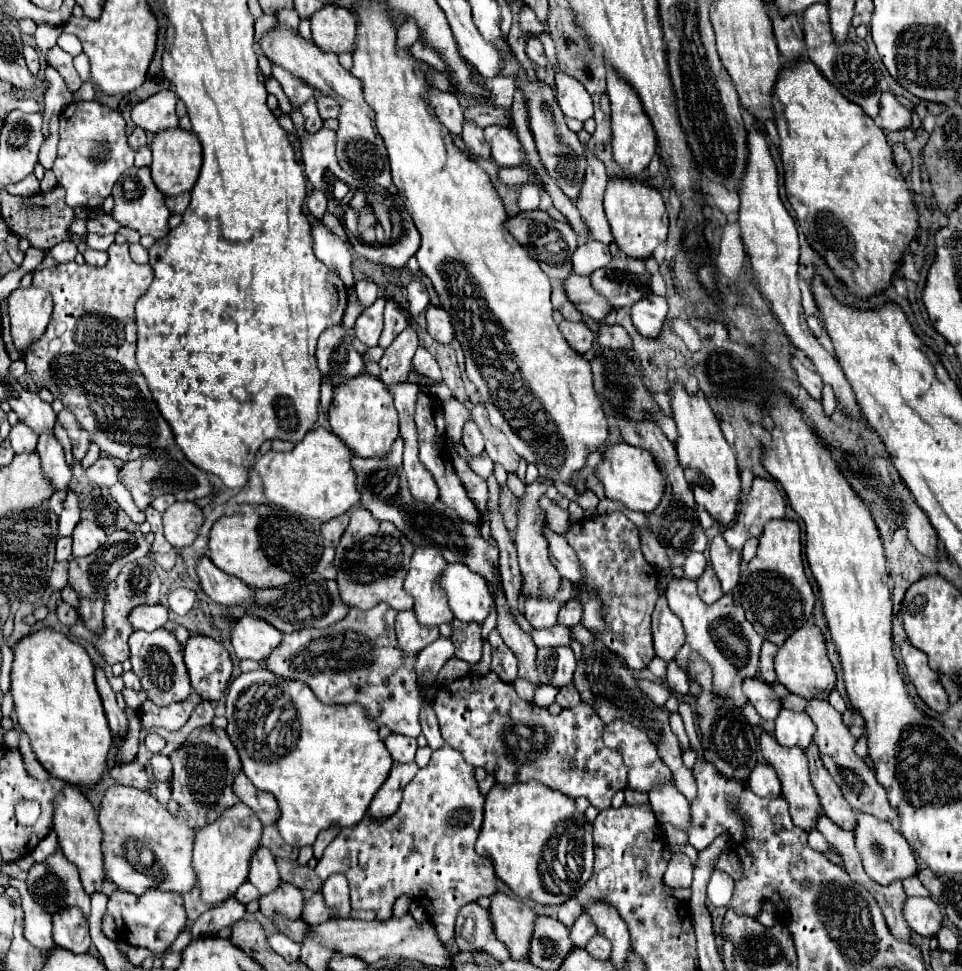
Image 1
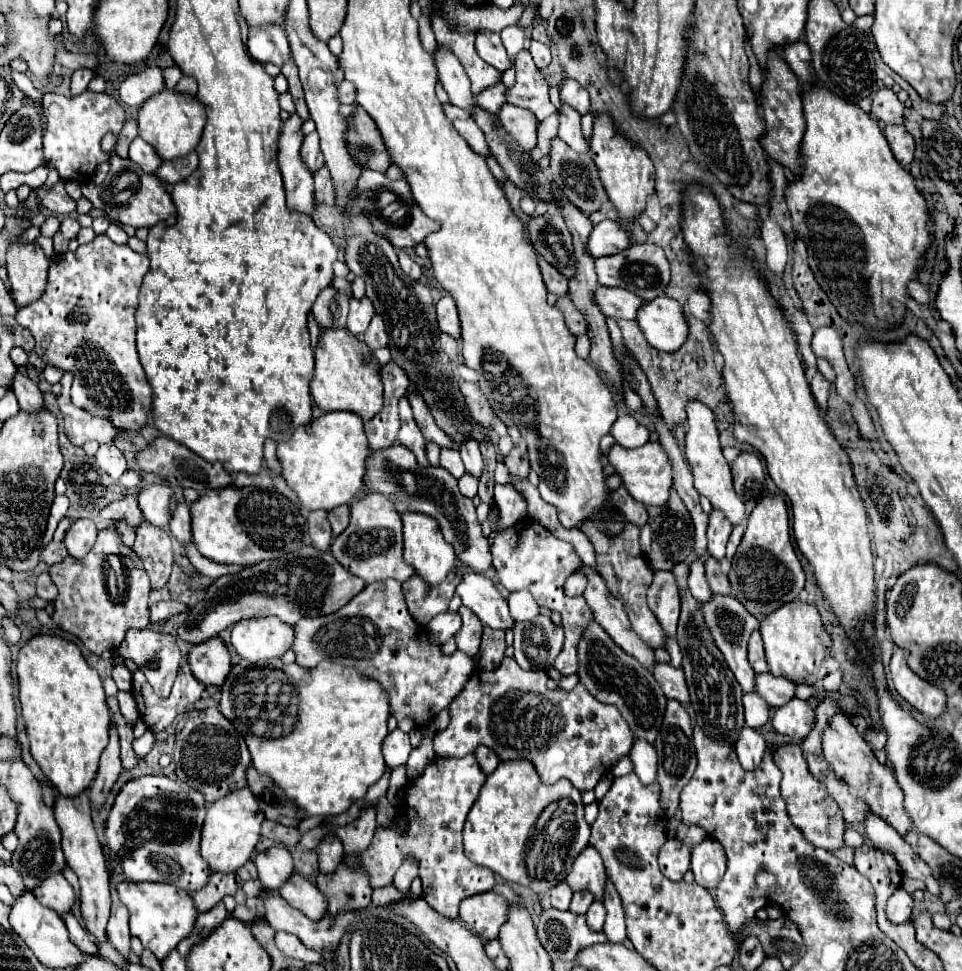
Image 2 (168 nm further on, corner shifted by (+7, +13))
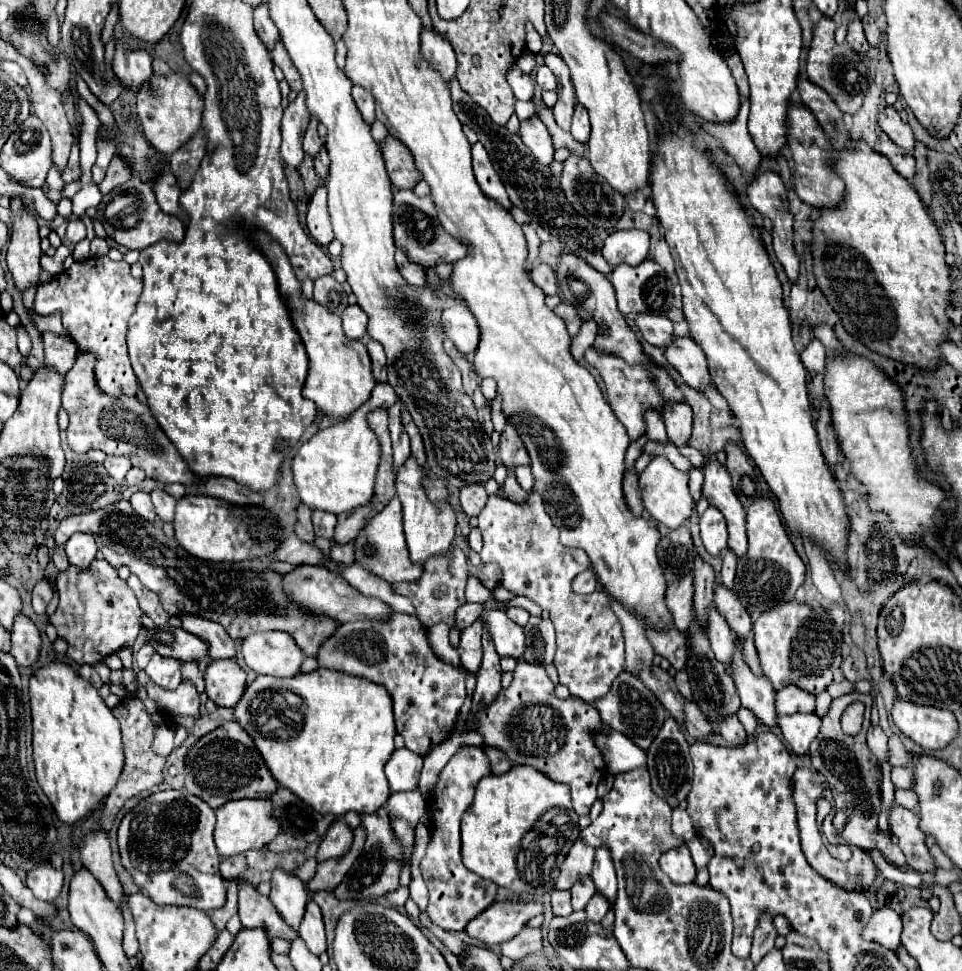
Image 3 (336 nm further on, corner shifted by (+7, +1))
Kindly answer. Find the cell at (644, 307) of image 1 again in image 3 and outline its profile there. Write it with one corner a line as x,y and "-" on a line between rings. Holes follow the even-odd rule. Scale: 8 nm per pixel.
673,336
673,342
663,348
667,362
683,374
685,384
695,390
703,390
711,382
703,350
693,342
691,336

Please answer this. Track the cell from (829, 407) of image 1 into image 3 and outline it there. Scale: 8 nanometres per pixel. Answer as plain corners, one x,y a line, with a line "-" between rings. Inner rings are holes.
813,340
803,352
801,352
801,362
809,372
825,374
827,370
827,352
819,340

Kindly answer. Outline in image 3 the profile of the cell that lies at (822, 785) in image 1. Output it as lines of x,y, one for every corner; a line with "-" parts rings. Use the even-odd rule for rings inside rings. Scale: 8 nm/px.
849,692
845,696
839,696
831,702
829,706
829,712
821,718
821,732
817,734
817,738
813,740
811,744
811,766
813,770
817,770
819,774
823,774
825,782
833,788
837,788
837,792
833,792
833,800
835,800
835,818
833,818
833,826
837,828
841,840
845,844
853,844
853,846
859,846
863,850
881,850
893,864
897,866
905,866
905,856
903,852
891,844
889,836
885,836
879,828
877,828
877,818
879,818
879,812
881,812
881,804
879,804
879,798
875,796
875,792
871,792
871,796
865,796
865,810
861,808
861,802
863,802
863,796
859,792
857,786
877,786
879,784
879,762
877,758
869,752
867,748
867,740
865,740
865,734
867,734
867,728
869,728
869,714
871,714
871,702
873,698
869,694
859,694
859,692
-
855,700
861,700
865,704
865,720
863,720
863,730
857,734
857,736
845,736
843,730
841,730
841,724
839,724
839,718
845,710
847,704
855,702

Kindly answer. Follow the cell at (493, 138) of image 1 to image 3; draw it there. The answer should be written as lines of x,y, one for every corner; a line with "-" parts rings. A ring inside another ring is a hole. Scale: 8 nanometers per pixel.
539,118
523,120
521,126
519,126
519,136
521,136
523,144
533,152
537,162
547,166
553,160
555,150
553,150
553,144
551,144
551,136
549,136
545,124

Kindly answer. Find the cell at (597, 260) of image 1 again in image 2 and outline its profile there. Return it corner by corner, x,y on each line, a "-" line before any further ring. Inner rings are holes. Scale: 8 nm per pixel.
603,220
589,236
589,250
593,258
617,254
633,244
631,232
621,220

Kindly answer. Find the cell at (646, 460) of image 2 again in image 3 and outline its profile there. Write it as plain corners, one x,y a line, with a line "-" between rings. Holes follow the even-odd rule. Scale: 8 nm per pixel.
655,456
649,462
649,466
639,474
639,492
641,492
641,500
643,500
645,510
653,516
653,520
665,524
667,528
677,528
691,516
693,500
689,494
687,480
689,480
689,474
679,472
667,458

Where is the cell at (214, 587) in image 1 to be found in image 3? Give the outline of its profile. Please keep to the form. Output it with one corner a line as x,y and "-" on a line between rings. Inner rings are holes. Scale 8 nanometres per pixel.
153,490
151,498
153,498
153,506
155,506
159,520
161,522
173,522
177,500
173,496
169,496
165,490

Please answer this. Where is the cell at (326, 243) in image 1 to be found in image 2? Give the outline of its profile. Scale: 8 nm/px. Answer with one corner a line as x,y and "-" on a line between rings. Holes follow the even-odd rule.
291,114
283,122
277,156
279,156
279,168
283,174
289,208
313,216
313,174
301,160
303,122
305,120
299,114

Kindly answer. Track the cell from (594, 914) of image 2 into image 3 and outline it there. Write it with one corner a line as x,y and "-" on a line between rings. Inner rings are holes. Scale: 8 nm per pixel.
595,894
595,896
591,898
591,902
587,904
585,912
587,912
589,922
597,922
597,924
599,924
599,922
605,918
605,914
609,912
609,904
607,904
607,900
605,900
601,894

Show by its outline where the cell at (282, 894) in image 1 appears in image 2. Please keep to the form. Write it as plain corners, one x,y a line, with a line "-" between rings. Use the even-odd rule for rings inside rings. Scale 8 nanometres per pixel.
293,874
289,882
285,882
285,886
279,890
279,894
313,922
319,922
327,912
325,896
317,890
317,886
299,874

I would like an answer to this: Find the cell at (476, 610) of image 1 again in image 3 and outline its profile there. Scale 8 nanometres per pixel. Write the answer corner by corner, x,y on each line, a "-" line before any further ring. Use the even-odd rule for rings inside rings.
483,610
481,614
483,624
487,626
491,640
499,652
499,656
513,656
519,658
525,648
525,634
519,624
507,618
501,610

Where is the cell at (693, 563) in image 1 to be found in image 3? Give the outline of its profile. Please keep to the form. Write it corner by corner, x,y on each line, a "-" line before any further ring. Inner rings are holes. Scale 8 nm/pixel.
715,608
707,610
707,634
709,634
711,648
717,654
717,660
721,660
725,668
731,670
729,660
735,646
735,634
729,630
727,622
721,618
721,614

